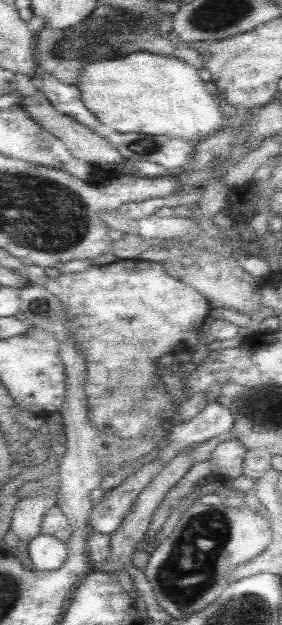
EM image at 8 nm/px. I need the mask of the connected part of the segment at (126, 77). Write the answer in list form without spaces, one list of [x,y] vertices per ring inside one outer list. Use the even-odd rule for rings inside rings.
[[[131,52],[123,58],[99,58],[85,64],[79,70],[81,99],[89,112],[93,113],[104,131],[138,132],[139,134],[163,134],[191,140],[193,143],[205,140],[207,136],[219,132],[232,123],[223,116],[221,97],[207,90],[205,81],[198,75],[198,69],[179,58],[154,52]]]

